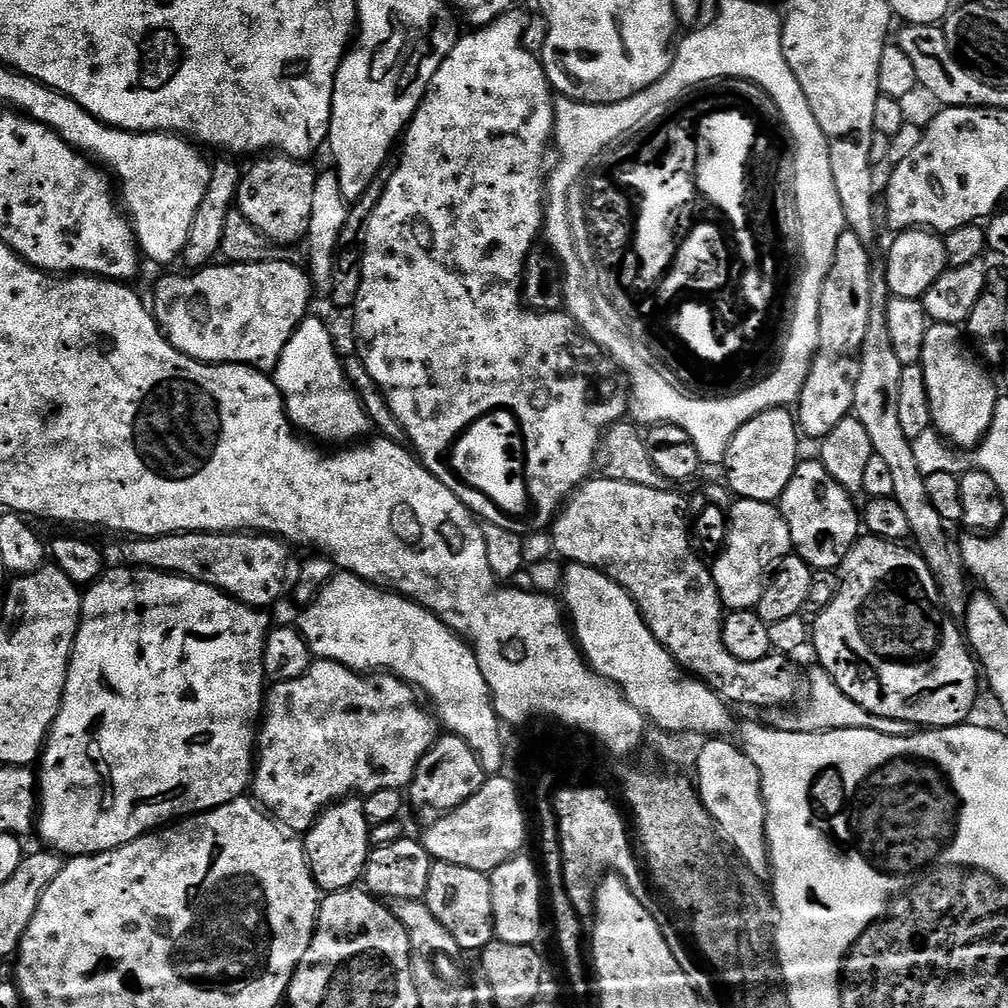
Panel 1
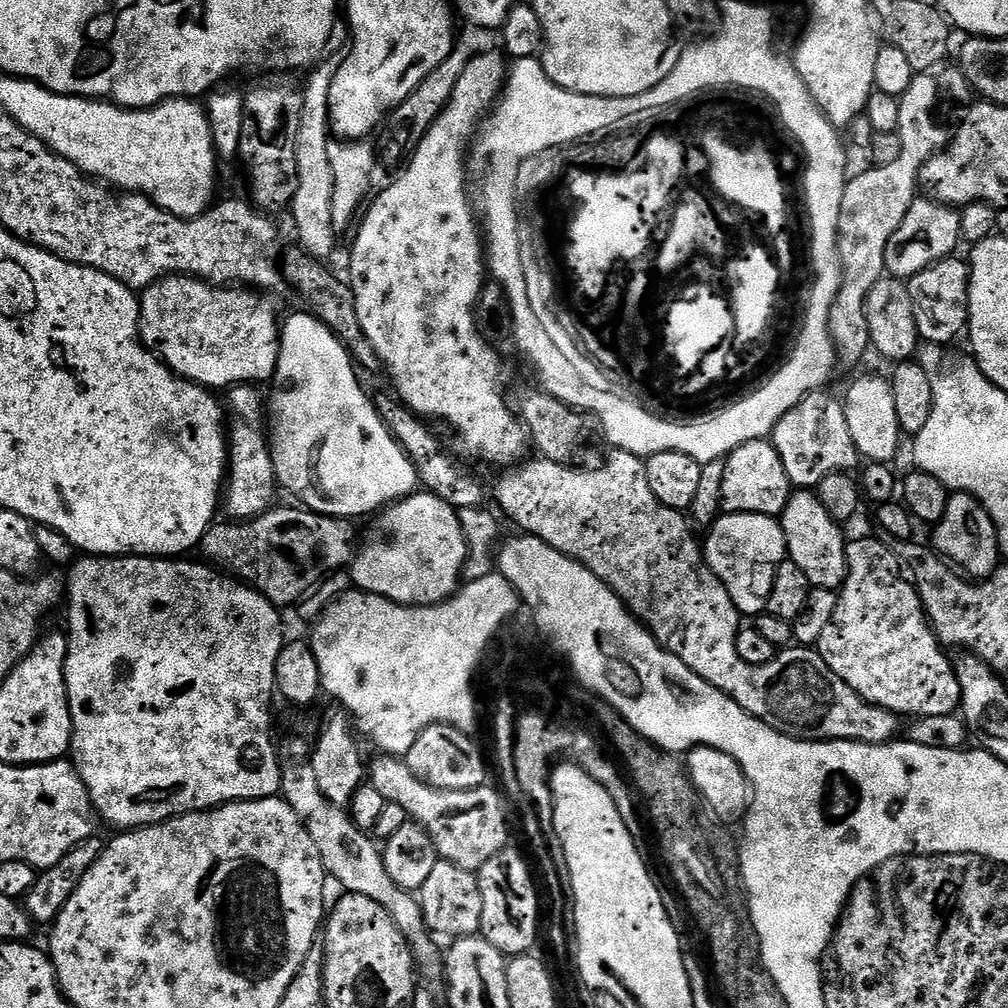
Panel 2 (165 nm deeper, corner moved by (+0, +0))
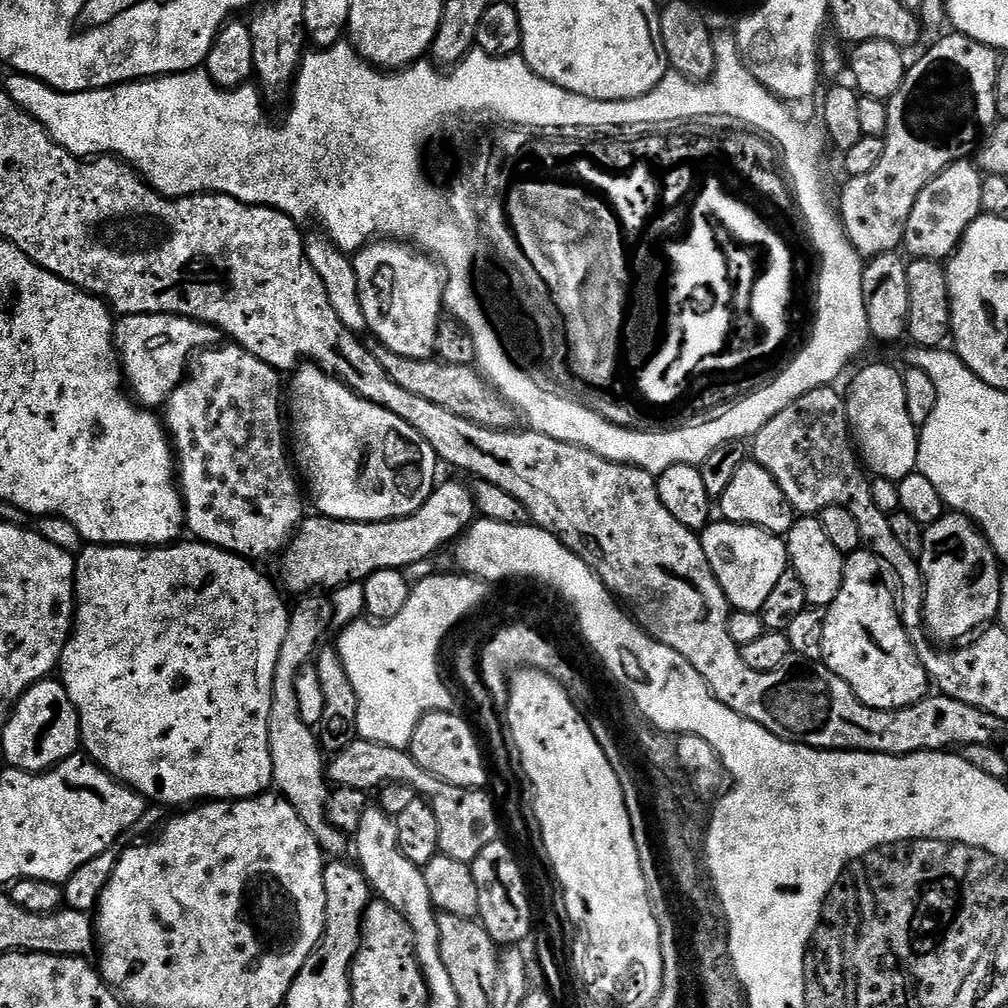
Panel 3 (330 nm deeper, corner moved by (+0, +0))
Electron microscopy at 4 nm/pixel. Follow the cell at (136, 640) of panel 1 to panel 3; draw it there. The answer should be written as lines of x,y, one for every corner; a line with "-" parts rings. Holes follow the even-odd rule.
173,542
173,543
171,543
171,544
169,544
169,545
167,545
167,546
148,546
148,547
144,547
144,546
113,546
113,545
110,545
110,544
93,544
93,545
91,545
91,546
84,546
84,549
82,549
82,550
81,550
81,552
78,552
78,555
77,555
77,556
76,556
76,578
75,578
75,581
76,581
76,611
75,611
75,613
74,613
74,623
73,623
73,626
72,626
72,634
71,634
71,636
69,636
69,637
68,637
68,644
67,644
67,646
65,646
65,647
64,647
64,653
63,653
63,654
62,654
62,658
61,658
61,659
60,659
60,667
59,667
59,669
58,669
58,676
59,676
59,679
60,679
60,680
61,680
61,681
62,681
62,683
63,683
63,685
64,685
64,689
65,689
65,690
66,690
66,694
70,694
70,702
74,702
74,706
75,706
75,707
76,707
76,713
77,713
77,714
78,714
78,718
79,718
79,719
80,719
80,743
81,743
81,745
82,745
82,748
83,748
83,751
84,751
84,752
85,752
85,753
87,753
87,755
88,755
88,756
89,756
89,757
90,757
90,759
91,759
91,760
93,760
93,761
94,761
94,763
95,763
95,764
98,764
98,765
100,765
100,767
101,767
101,768
103,768
103,769
104,769
104,771
106,771
106,772
108,772
108,773
109,773
109,774
110,774
110,775
111,775
111,776
112,776
112,779
114,779
114,780
119,780
119,781
120,781
120,783
122,783
122,784
126,784
126,785
128,785
128,787
130,787
130,788
132,788
132,789
134,789
134,791
135,791
135,792
139,792
139,793
140,793
140,795
141,795
141,796
143,796
143,797
144,797
144,799
145,799
145,801
148,801
148,802
151,802
151,803
152,803
152,800
153,800
153,802
154,802
154,803
156,803
156,804
188,804
188,805
184,805
184,806
192,806
192,805
195,805
195,804
196,804
196,803
197,803
197,802
211,802
211,801
213,801
213,800
251,800
251,799
253,799
253,798
255,798
255,797
258,797
258,796
263,796
263,795
265,795
265,793
267,793
267,792
268,792
268,791
269,791
269,789
271,789
271,788
272,788
272,787
273,787
273,783
272,783
272,759
271,759
271,758
270,758
270,734
269,734
269,733
268,733
268,723
269,723
269,722
270,722
270,706
271,706
271,705
272,705
272,687
273,687
273,686
274,686
274,666
278,666
278,650
282,650
282,642
286,642
286,626
287,626
287,625
288,625
288,613
289,613
289,611
290,611
290,608
289,608
289,605
288,605
288,604
287,604
287,603
286,603
286,604
285,604
285,605
284,605
284,600
283,600
283,598
282,598
282,597
280,597
280,592
281,592
281,589
280,589
280,588
279,588
279,587
277,587
277,585
276,585
276,584
275,584
275,583
273,583
273,584
274,584
274,585
272,585
272,584
271,584
271,582
270,582
270,581
268,581
268,580
267,580
267,578
266,578
266,577
264,577
264,576
263,576
263,574
262,574
262,573
260,573
260,572
259,572
259,570
258,570
258,569
256,569
256,568
259,568
259,567
257,567
257,565
256,565
256,564
255,564
255,563
253,563
253,561
251,561
251,560
249,560
249,559
247,559
247,558
245,558
245,557
243,557
243,556
236,556
236,555
234,555
234,553
232,553
232,552
227,552
227,550
226,550
226,549
224,549
224,548
216,548
216,547
214,547
214,546
213,546
213,545
212,545
212,544
205,544
205,543
203,543
203,542
191,542
191,543
192,543
192,544
184,544
184,543
185,543
185,542

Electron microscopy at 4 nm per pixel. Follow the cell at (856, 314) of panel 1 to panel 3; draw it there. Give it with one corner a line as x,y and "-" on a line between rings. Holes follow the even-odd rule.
951,35
942,37
921,60
913,64
911,61
902,86
898,86
892,99
887,101
888,131
883,135
882,162
878,162
870,174
858,174
845,179
844,189
840,192
840,204
838,200
838,215
844,232
861,257
871,258
897,251
904,243
906,222
910,218
910,210
914,210
914,202
918,202
918,194
922,194
922,190
926,190
929,182
938,178
942,170
971,157
985,133
997,123
996,79
1001,57
995,48
974,38

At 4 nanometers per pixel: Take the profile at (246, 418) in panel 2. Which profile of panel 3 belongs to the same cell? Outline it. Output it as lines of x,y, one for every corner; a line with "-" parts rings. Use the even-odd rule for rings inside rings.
226,344
199,353
182,383
174,394
170,394
168,403
162,409
162,420
178,465
187,531
192,531
197,541
224,548
253,562
261,562
267,556
275,557
283,553
305,519
304,500
300,497
302,484
290,459
286,416
280,413
281,373
239,344

